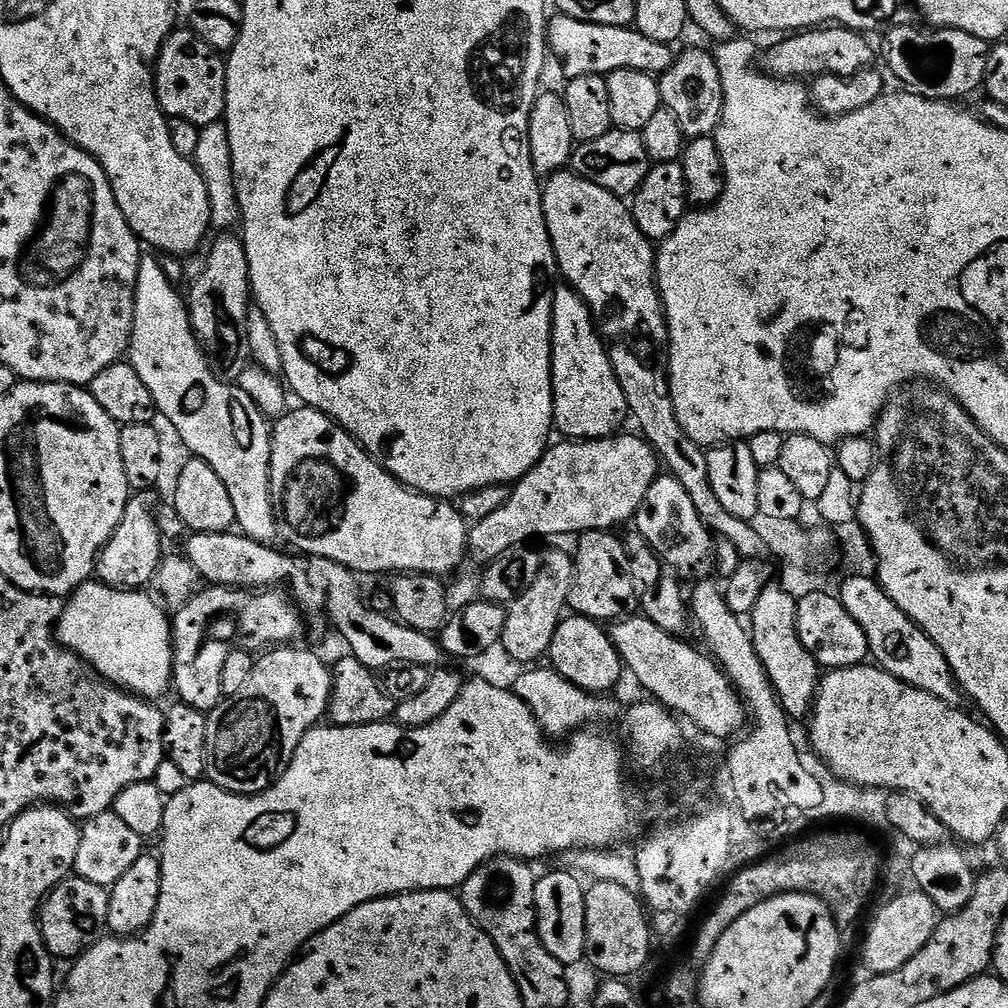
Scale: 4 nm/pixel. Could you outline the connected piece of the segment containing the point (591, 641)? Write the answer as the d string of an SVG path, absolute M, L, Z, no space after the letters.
M575 614L561 619L555 628L554 638L549 648L549 661L556 672L574 682L584 691L593 694L604 694L604 691L614 687L621 674L624 674L623 660L617 653L609 633L597 621L586 619Z

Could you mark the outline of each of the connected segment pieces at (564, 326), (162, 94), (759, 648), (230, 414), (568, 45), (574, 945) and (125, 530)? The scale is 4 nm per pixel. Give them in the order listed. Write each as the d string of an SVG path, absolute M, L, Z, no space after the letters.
M561 286L552 294L552 419L561 437L573 440L600 440L621 431L624 419L629 419L626 394L618 386L609 349L604 349L602 339L588 303L574 289Z
M191 30L173 31L172 35L164 41L164 45L160 47L160 57L156 59L154 75L156 77L156 97L165 116L201 126L215 124L223 117L228 70L221 53L216 52L206 42L199 40L195 32Z
M764 586L761 596L750 613L750 635L754 650L761 660L768 680L787 717L793 721L809 715L813 704L816 703L816 689L820 687L822 669L816 663L806 646L798 638L796 629L797 597L783 592L780 588Z
M148 254L141 255L136 279L130 363L134 370L138 370L138 378L146 382L146 390L154 394L157 412L161 412L174 422L175 429L181 434L191 455L195 459L207 462L214 470L214 474L222 478L227 492L230 493L230 502L234 502L235 527L251 540L271 545L277 539L278 533L276 516L272 513L270 490L272 433L269 421L260 407L250 398L250 394L243 392L235 383L219 380L214 375L208 357L205 356L200 341L196 339L196 332L192 329L185 297L181 293L180 296L176 293L176 288L168 281L163 266Z
M556 14L548 21L548 47L553 57L560 59L565 77L603 76L614 70L629 68L639 72L663 74L671 66L674 52L669 45L654 42L646 34L636 31L635 27L619 28L591 24L585 20L575 20L572 16Z
M571 871L568 872L548 872L545 876L541 875L536 881L534 906L536 907L536 933L542 946L546 946L550 958L558 958L558 962L562 962L565 966L572 966L579 960L585 959L586 902L584 901L584 893L586 888L583 883L580 885L581 877L579 875L573 874Z
M151 491L133 495L128 501L126 510L122 514L122 522L116 527L116 532L104 545L96 561L95 575L99 583L109 584L111 588L125 590L140 590L151 585L156 572L160 569L162 551L162 537L159 526L156 525L156 512L158 500Z

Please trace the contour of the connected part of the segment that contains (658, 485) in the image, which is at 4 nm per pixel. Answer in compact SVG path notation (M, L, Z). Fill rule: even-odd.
M670 474L657 476L650 491L643 499L643 504L636 512L634 525L636 524L641 536L650 544L656 552L668 552L667 564L673 571L683 572L688 570L693 580L704 580L714 570L714 546L713 533L698 516L694 502L683 489L682 484Z

